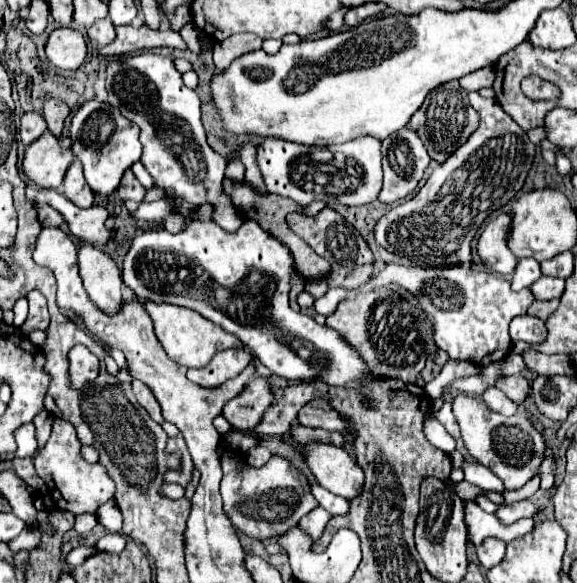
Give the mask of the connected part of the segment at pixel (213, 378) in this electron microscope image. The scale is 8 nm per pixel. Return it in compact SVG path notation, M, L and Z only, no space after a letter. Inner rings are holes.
M230 348L218 352L212 362L198 370L188 370L188 378L200 386L216 388L230 378L236 378L252 360L252 354L244 348Z

